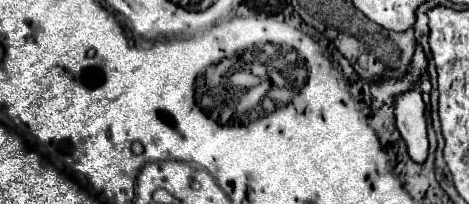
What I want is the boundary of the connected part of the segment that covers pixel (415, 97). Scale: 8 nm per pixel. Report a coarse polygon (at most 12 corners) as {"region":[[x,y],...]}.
{"region":[[419,89],[393,97],[397,129],[413,161],[427,159]]}

